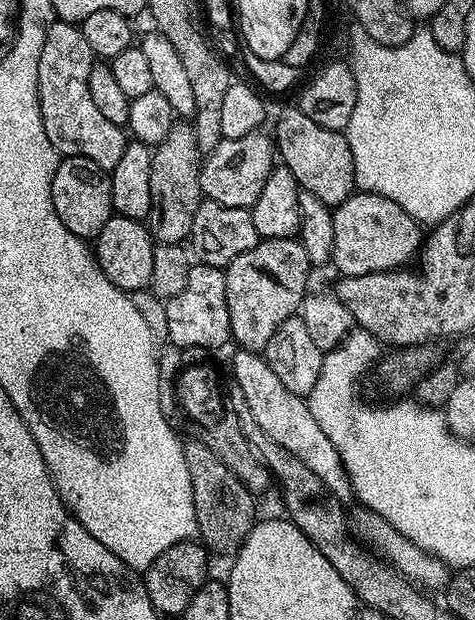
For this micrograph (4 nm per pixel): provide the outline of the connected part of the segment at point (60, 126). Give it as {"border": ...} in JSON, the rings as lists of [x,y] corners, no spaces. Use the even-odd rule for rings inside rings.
{"border":[[[67,21],[53,22],[38,57],[38,105],[46,137],[50,137],[50,145],[54,145],[61,156],[90,157],[94,165],[102,165],[102,169],[110,173],[122,158],[126,135],[121,127],[110,125],[110,121],[102,117],[90,97],[88,74],[93,62],[92,50],[86,45],[79,26]]]}

